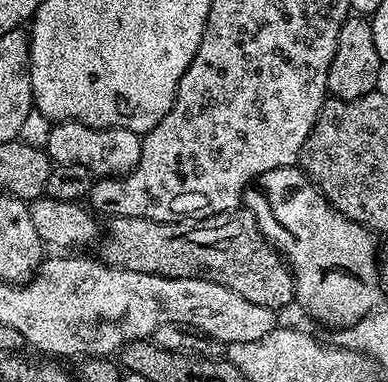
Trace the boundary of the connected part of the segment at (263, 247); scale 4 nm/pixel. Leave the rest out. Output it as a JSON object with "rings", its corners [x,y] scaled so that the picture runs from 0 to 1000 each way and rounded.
{"rings":[[[634,547],[557,563],[531,589],[495,589],[482,579],[407,584],[392,573],[309,563],[278,584],[286,586],[271,594],[250,668],[286,699],[448,730],[549,736],[580,746],[580,757],[601,757],[601,767],[621,767],[621,777],[652,788],[652,798],[716,809],[760,783],[760,728],[727,668],[678,623],[655,568]]]}

